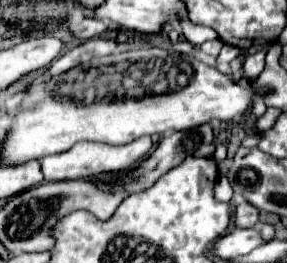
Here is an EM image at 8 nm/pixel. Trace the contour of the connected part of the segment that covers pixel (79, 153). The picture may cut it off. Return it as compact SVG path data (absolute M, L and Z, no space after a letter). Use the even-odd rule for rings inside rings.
M141 136L125 146L111 146L111 144L103 144L103 142L77 142L67 152L41 158L41 170L45 174L45 180L65 180L65 178L69 180L69 178L87 178L87 176L91 178L99 172L115 172L115 170L131 168L133 164L137 164L137 160L141 160L143 156L149 154L151 146L153 146L153 142L149 136Z

